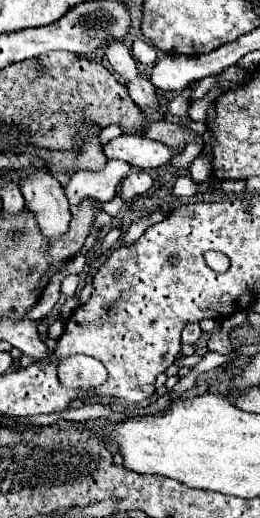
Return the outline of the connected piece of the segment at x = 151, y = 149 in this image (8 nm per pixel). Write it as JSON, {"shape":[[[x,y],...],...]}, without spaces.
{"shape":[[[122,134],[104,146],[104,154],[108,158],[126,160],[128,164],[134,164],[140,168],[158,168],[170,162],[170,158],[176,156],[178,152],[170,150],[162,142],[154,142],[144,136],[124,136]]]}

